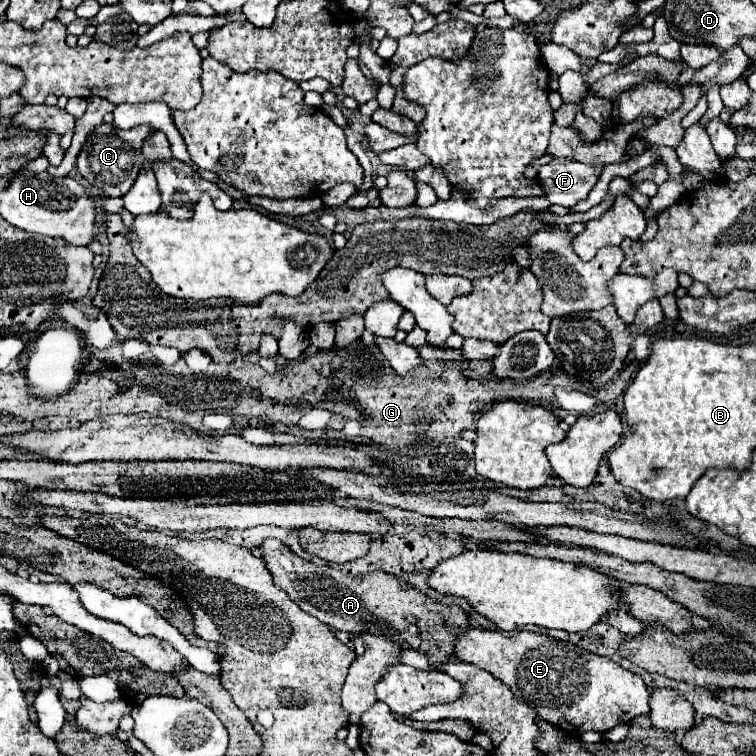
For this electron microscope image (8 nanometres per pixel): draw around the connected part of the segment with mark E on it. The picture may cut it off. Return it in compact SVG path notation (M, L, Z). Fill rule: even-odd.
M468 625L466 629L462 629L462 633L458 633L458 641L454 641L454 657L492 673L496 679L508 685L516 697L526 697L526 703L536 709L536 715L542 721L562 731L568 731L570 735L582 735L584 731L606 733L618 723L630 723L630 719L648 713L650 691L644 685L642 677L636 677L636 673L624 669L620 663L610 661L610 657L598 657L594 653L586 653L576 645L558 641L550 635L518 631L504 637L500 631L478 629L474 625Z

